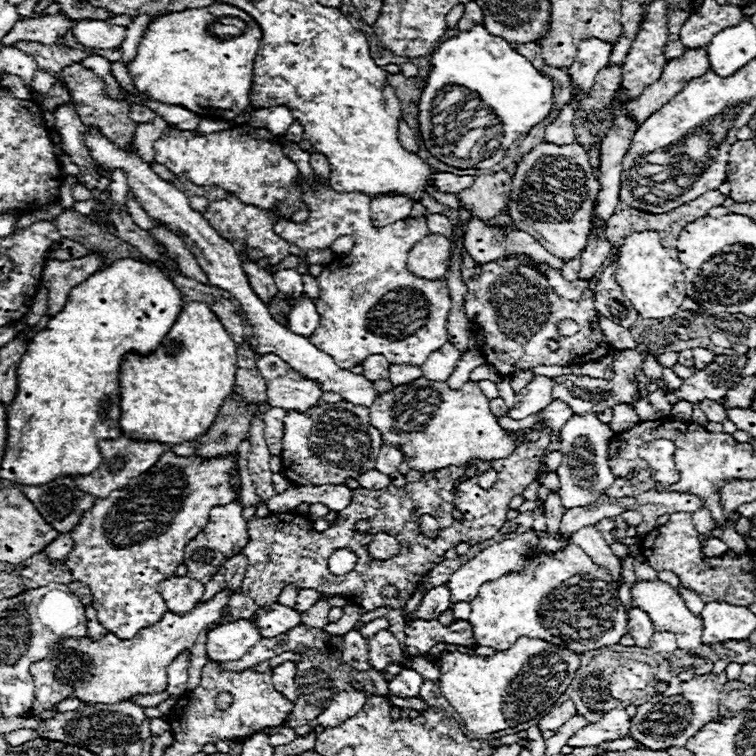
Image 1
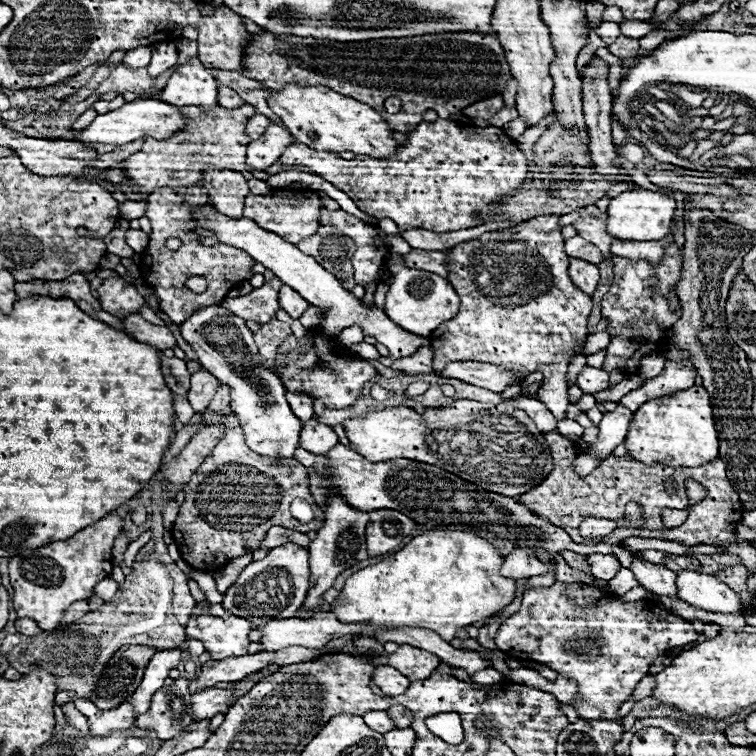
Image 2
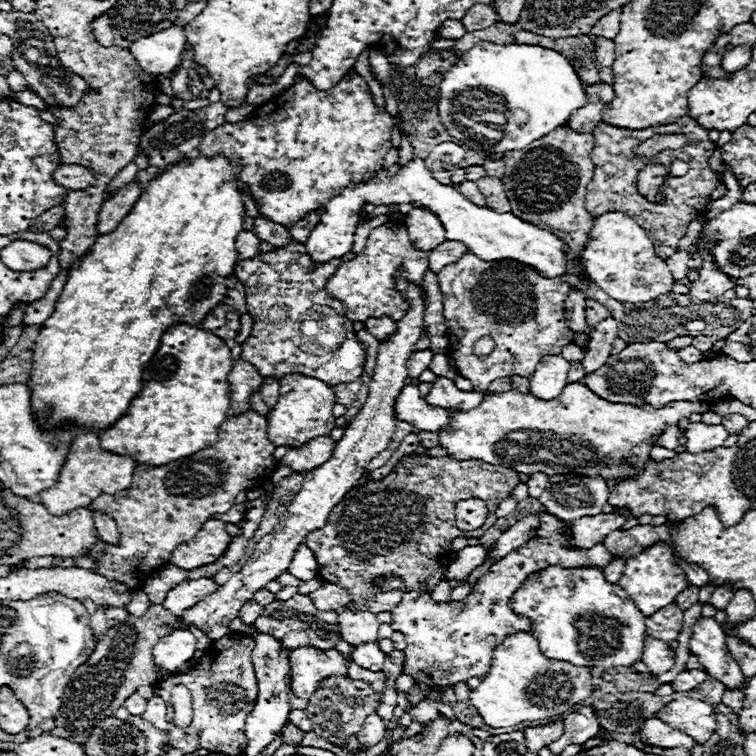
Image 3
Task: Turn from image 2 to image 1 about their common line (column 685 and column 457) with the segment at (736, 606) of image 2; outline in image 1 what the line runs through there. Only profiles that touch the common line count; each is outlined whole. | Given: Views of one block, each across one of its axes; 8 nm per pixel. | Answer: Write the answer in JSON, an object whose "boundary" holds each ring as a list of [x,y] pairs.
{"boundary":[[[526,530],[524,534],[512,538],[512,540],[504,540],[500,544],[492,544],[488,548],[484,548],[480,554],[476,554],[472,560],[468,560],[466,564],[462,564],[448,580],[450,586],[450,594],[452,594],[452,602],[472,602],[478,596],[478,588],[484,582],[490,580],[498,580],[504,574],[510,572],[520,572],[524,568],[524,562],[528,558],[528,554],[554,554],[562,548],[566,548],[570,544],[570,540],[558,540],[554,536],[548,536],[546,532],[538,534],[536,530]]]}

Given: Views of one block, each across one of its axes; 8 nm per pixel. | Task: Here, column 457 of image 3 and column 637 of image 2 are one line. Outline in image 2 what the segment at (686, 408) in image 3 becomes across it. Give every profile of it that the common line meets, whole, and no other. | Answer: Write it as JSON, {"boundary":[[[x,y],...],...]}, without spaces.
{"boundary":[[[692,386],[674,396],[662,396],[646,402],[634,412],[634,426],[626,436],[626,450],[632,458],[646,464],[662,462],[666,466],[702,466],[718,458],[718,432],[712,418],[710,396],[704,386]]]}

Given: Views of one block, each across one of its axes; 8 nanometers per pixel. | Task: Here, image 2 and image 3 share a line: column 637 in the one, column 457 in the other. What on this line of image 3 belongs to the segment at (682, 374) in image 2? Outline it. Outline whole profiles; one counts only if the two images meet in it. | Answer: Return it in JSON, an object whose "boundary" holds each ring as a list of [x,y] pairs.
{"boundary":[[[438,378],[436,382],[432,382],[432,388],[424,400],[430,402],[430,406],[440,406],[446,410],[470,410],[476,408],[484,396],[486,394],[476,390],[458,390],[450,378]]]}

